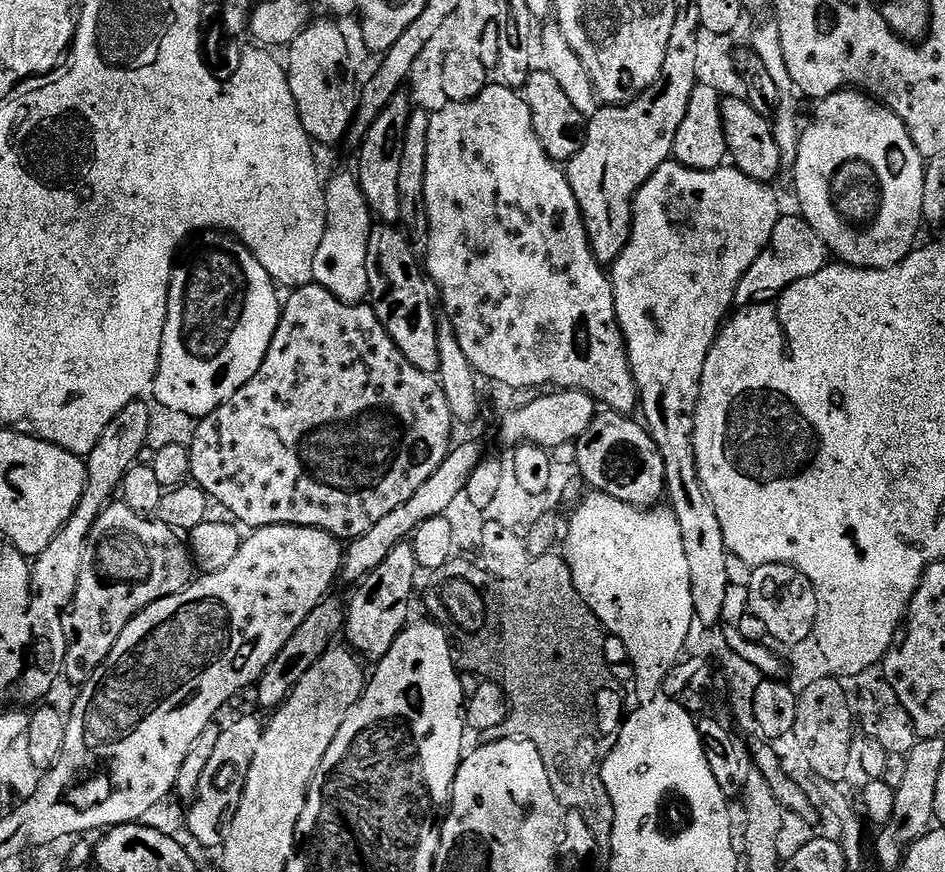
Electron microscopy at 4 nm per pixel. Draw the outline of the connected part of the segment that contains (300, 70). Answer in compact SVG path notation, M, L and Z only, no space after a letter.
M313 19L302 34L294 38L287 49L286 59L290 94L294 94L306 134L317 145L336 144L347 137L358 103L358 88L352 85L352 72L348 69L348 40L336 25L339 23L335 19L327 19Z

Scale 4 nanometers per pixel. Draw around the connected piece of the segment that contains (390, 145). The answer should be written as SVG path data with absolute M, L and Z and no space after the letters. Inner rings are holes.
M401 90L390 98L386 110L378 114L374 126L364 136L360 148L358 175L362 194L368 208L377 221L385 224L400 224L400 199L398 198L398 173L402 163L402 146L406 142L406 130L412 117L414 105L407 91Z

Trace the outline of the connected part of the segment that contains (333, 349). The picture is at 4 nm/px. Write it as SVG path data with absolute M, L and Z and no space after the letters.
M315 282L303 284L289 296L292 297L283 301L278 330L270 342L270 350L262 366L258 366L258 374L254 374L254 378L250 378L250 382L246 382L246 386L242 386L229 400L219 404L215 412L197 423L200 425L196 428L196 437L188 448L192 467L191 479L215 503L217 500L229 512L229 517L237 516L241 521L236 520L244 528L248 527L248 530L270 526L302 526L317 528L341 541L351 542L357 536L366 534L366 530L370 530L374 522L386 518L390 510L402 506L402 502L406 502L406 498L410 498L414 490L418 490L418 486L422 486L422 482L426 482L426 478L430 478L430 474L438 470L454 444L452 411L450 406L446 406L446 394L439 379L433 373L418 370L403 356L380 319L376 317L376 311L367 303L348 304Z

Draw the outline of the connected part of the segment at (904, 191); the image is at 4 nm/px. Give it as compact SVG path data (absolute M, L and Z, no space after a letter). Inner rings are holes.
M860 90L835 92L834 95L819 101L815 108L816 113L813 114L808 128L806 124L806 127L800 133L800 145L796 155L794 175L796 175L796 200L800 203L799 215L803 216L806 222L821 235L837 261L850 264L854 268L889 268L898 262L902 262L910 255L912 249L917 247L916 235L920 232L920 226L922 227L925 223L922 210L922 192L926 161L914 146L908 128L879 100Z

